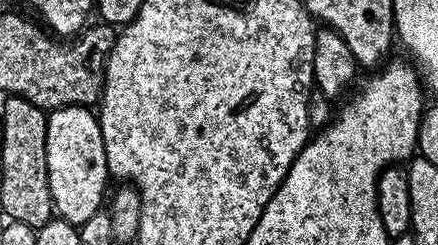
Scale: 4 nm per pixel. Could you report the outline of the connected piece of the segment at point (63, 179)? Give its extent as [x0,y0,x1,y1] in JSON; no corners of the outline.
[46,105,109,228]

